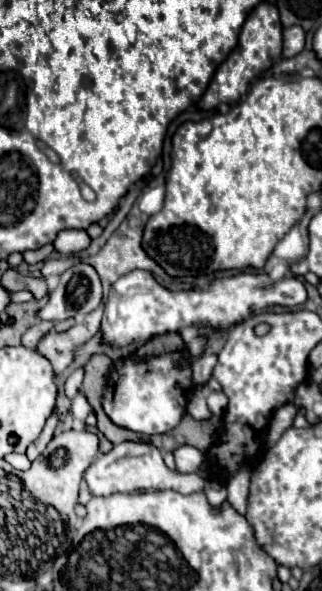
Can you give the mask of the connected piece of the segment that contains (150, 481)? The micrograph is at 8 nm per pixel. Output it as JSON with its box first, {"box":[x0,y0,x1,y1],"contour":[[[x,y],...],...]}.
{"box":[85,442,203,496],"contour":[[[121,442],[111,452],[99,454],[95,462],[85,470],[85,482],[93,496],[111,496],[115,492],[149,492],[149,490],[177,490],[181,494],[193,494],[203,488],[203,480],[197,474],[177,474],[163,462],[161,452],[153,444],[145,442]]]}

